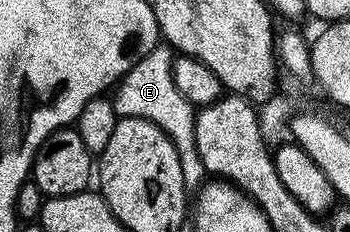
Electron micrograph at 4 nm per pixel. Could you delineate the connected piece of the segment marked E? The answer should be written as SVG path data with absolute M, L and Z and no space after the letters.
M159 44L146 56L142 56L140 62L122 77L112 99L119 117L123 119L139 117L164 130L166 136L177 148L186 191L194 194L206 182L208 173L200 161L199 151L196 150L195 118L197 113L195 105L184 99L172 80L173 57L172 48Z

